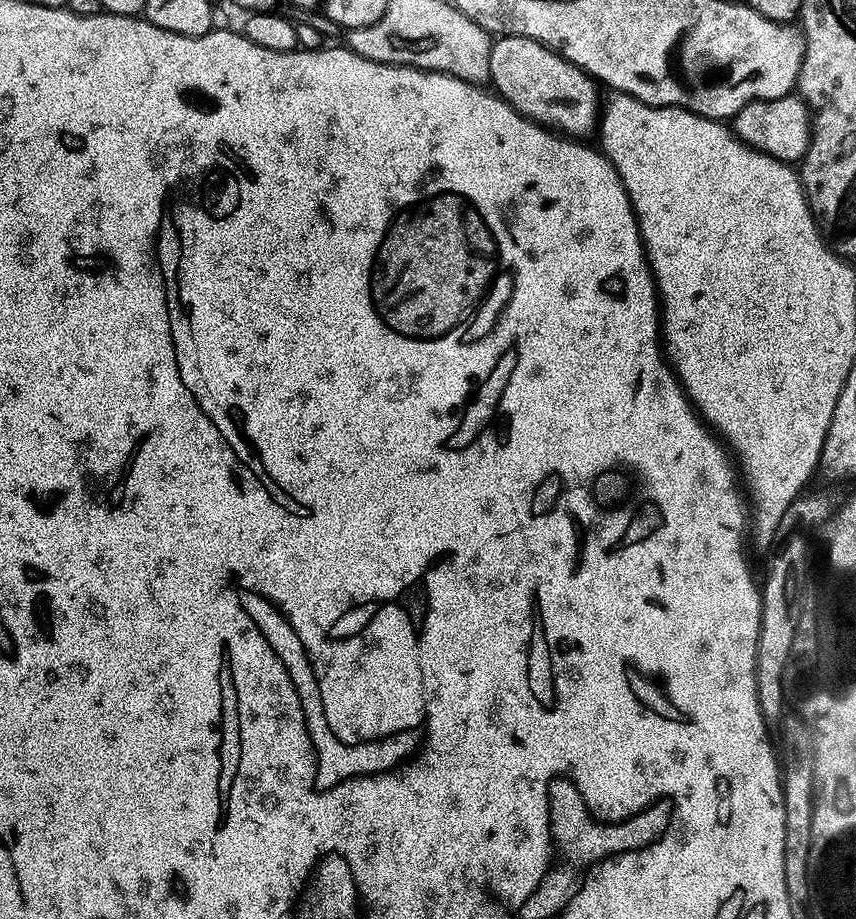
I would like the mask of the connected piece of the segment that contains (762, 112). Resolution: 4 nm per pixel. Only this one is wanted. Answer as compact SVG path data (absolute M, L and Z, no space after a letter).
M789 94L773 100L751 100L731 117L730 127L737 138L754 150L780 161L795 165L804 159L810 139L810 109L799 95Z

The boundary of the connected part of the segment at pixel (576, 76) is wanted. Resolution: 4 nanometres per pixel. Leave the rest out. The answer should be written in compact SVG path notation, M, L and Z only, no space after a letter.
M501 36L490 50L490 70L488 80L501 98L520 115L542 124L549 130L555 130L569 138L584 138L588 131L595 129L602 111L602 96L596 93L597 81L587 72L572 64L552 48L528 37Z

